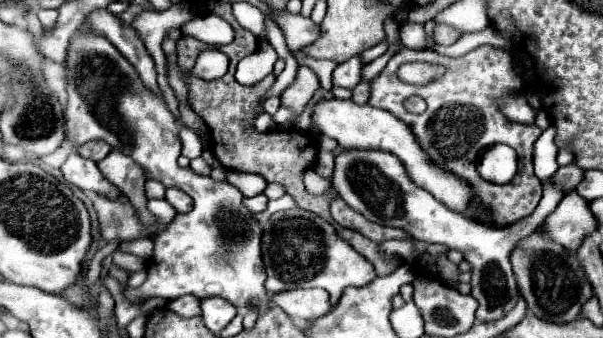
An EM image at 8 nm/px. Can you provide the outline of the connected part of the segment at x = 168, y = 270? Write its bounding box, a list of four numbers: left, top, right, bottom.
[66,29,268,313]

